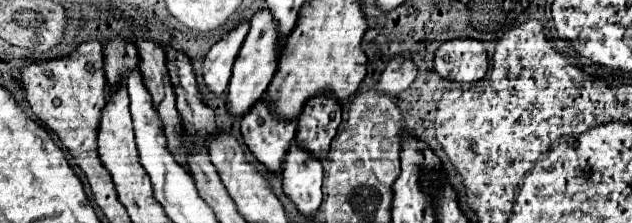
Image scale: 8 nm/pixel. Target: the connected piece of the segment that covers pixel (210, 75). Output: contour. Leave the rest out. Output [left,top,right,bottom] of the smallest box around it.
[203,21,249,95]

